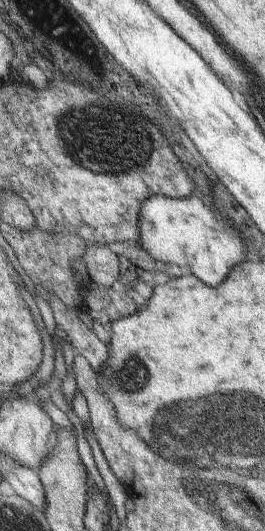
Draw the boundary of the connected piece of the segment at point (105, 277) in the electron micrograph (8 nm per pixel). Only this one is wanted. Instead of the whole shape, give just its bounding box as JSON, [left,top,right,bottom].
[84,243,122,290]

